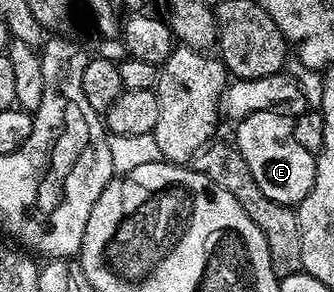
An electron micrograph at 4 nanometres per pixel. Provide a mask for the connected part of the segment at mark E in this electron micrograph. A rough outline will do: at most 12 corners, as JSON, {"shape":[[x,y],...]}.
{"shape":[[256,112],[235,147],[259,190],[296,206],[315,182],[293,117]]}

